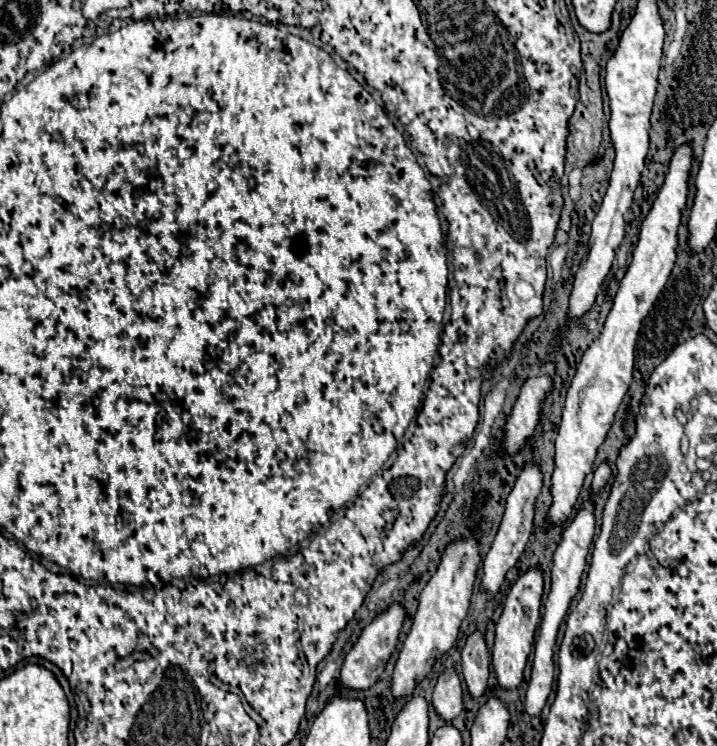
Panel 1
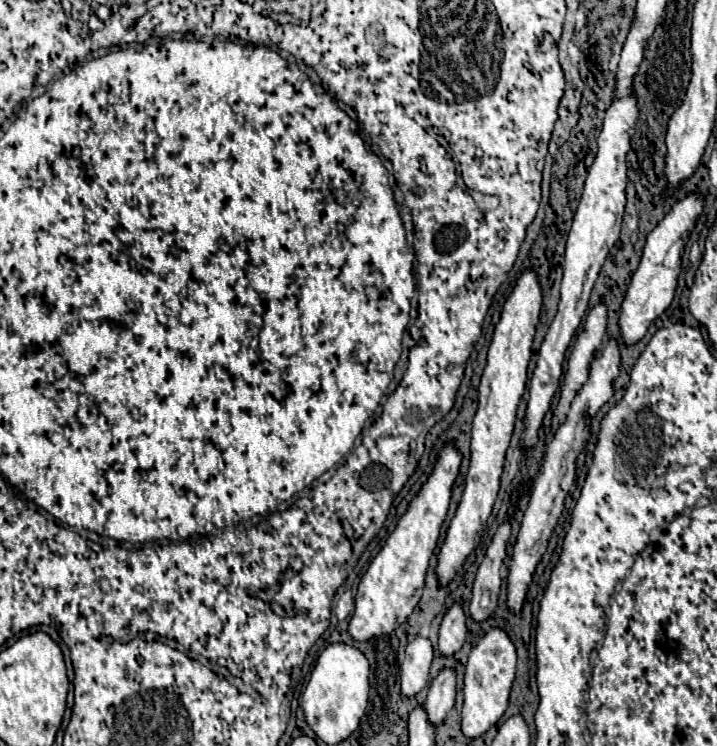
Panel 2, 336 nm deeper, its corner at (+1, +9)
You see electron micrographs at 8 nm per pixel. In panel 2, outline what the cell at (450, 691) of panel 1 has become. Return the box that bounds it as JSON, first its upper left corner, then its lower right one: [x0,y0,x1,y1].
[439,600,467,656]

